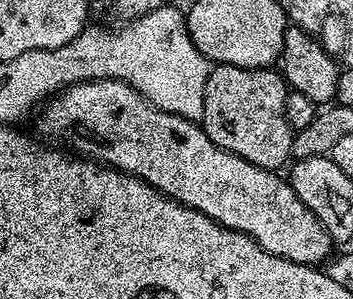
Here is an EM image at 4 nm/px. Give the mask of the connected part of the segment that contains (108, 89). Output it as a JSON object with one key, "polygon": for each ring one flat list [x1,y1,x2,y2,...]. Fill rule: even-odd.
{"polygon":[[115,78,70,86,49,99,40,113,43,128,71,142,79,155,144,180,165,198,199,210,221,226,254,239,261,250,272,252,272,256,313,267,331,257,329,232,281,173,261,170,248,164,248,160,221,150,208,140,199,123,156,109]]}

